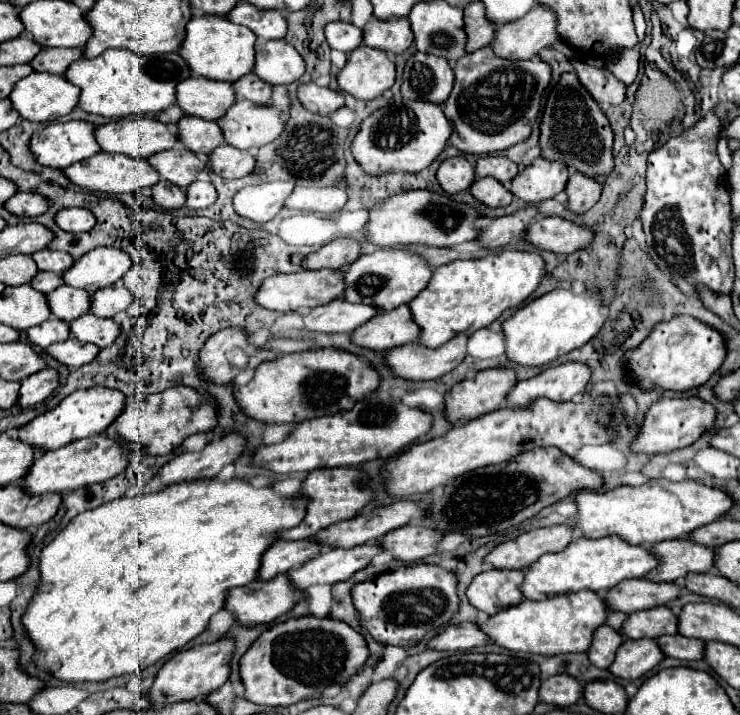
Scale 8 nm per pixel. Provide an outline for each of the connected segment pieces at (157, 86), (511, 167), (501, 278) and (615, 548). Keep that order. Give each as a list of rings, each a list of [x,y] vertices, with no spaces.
[[[105,50],[97,58],[81,58],[69,66],[65,78],[81,88],[79,106],[85,112],[101,114],[107,118],[157,114],[175,104],[175,88],[181,80],[191,76],[191,68],[185,64],[179,52],[139,56],[129,50]]]
[[[489,154],[489,156],[481,156],[481,158],[477,160],[475,170],[477,170],[477,176],[479,176],[479,178],[483,178],[483,176],[493,176],[493,178],[497,178],[501,184],[509,184],[509,182],[517,176],[519,166],[517,166],[513,160],[505,158],[505,156],[491,156],[491,154]]]
[[[503,250],[475,260],[455,260],[435,268],[427,288],[409,302],[415,322],[421,326],[419,344],[437,348],[459,332],[473,334],[475,330],[489,326],[503,310],[521,306],[537,290],[545,274],[547,264],[543,256],[529,250]]]
[[[605,536],[599,540],[577,538],[565,550],[555,554],[545,554],[541,556],[541,560],[531,564],[525,574],[525,582],[521,590],[529,600],[543,600],[543,596],[571,594],[585,588],[595,592],[607,592],[609,588],[617,586],[621,580],[647,576],[657,562],[659,562],[657,556],[653,556],[649,548],[625,544],[625,540],[617,536]]]

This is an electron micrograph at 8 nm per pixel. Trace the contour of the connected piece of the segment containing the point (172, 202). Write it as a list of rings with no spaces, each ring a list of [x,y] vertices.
[[[161,180],[153,186],[153,200],[163,210],[177,210],[185,204],[185,188],[177,188],[167,180]]]

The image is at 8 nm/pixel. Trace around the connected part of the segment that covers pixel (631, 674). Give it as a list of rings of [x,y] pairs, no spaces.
[[[651,638],[625,640],[619,646],[617,658],[609,670],[619,678],[635,680],[635,678],[641,678],[645,672],[653,670],[663,658],[665,654],[661,654],[659,644]]]

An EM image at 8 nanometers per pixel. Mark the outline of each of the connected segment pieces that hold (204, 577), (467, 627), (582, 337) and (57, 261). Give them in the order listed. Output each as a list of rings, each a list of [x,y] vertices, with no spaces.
[[[207,478],[207,480],[191,480],[191,482],[177,482],[169,484],[167,488],[143,496],[123,496],[117,500],[111,500],[107,504],[101,504],[93,510],[87,510],[79,514],[77,518],[71,520],[67,528],[63,528],[57,538],[43,548],[41,560],[39,560],[39,570],[41,570],[41,584],[37,588],[37,594],[33,596],[29,610],[23,616],[23,624],[35,642],[35,646],[41,650],[37,656],[37,664],[51,672],[53,676],[61,680],[89,680],[89,682],[101,682],[109,680],[113,676],[121,674],[135,674],[141,672],[143,668],[155,664],[157,660],[165,658],[167,654],[183,648],[189,640],[199,636],[213,614],[217,614],[225,606],[225,596],[229,596],[229,588],[235,586],[245,586],[257,580],[259,568],[261,568],[261,556],[265,554],[267,548],[271,548],[279,534],[301,524],[307,512],[307,500],[305,496],[283,496],[273,490],[273,486],[265,488],[255,488],[249,480],[245,478],[229,478],[229,480],[219,480],[219,478]]]
[[[473,622],[447,626],[441,634],[429,640],[429,648],[433,650],[471,650],[487,644],[489,636],[479,632],[479,626]]]
[[[557,288],[543,294],[541,298],[519,308],[503,324],[503,334],[507,336],[507,356],[523,366],[541,366],[547,364],[575,348],[587,344],[603,328],[607,314],[601,314],[603,298],[601,290],[585,288],[581,294],[575,294],[571,288]]]
[[[41,250],[33,256],[33,260],[37,262],[39,270],[49,270],[49,272],[57,272],[57,274],[63,274],[75,262],[73,256],[69,256],[67,252],[57,252],[57,250]]]

